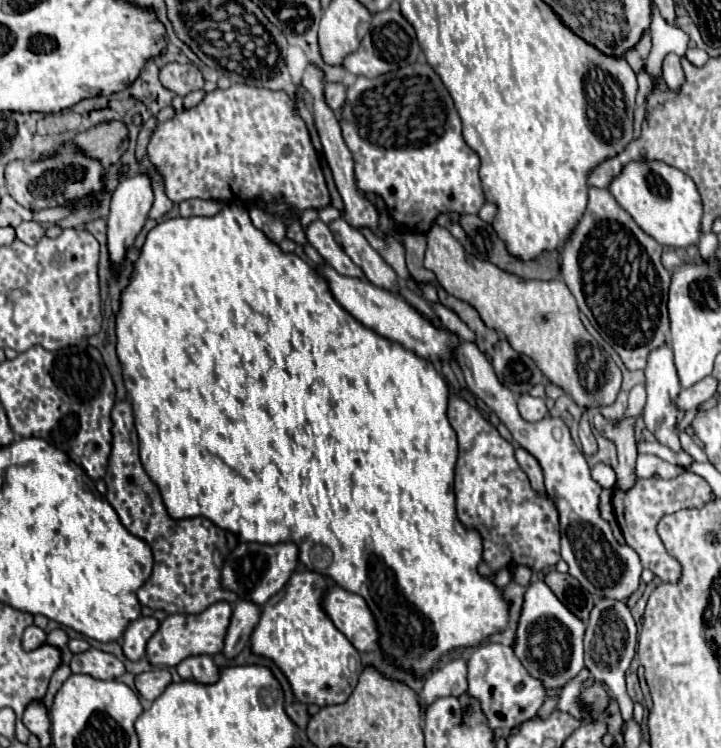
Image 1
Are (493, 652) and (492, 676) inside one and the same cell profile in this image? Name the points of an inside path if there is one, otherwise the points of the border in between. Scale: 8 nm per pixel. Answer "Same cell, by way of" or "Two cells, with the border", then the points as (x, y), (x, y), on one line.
Same cell, by way of (499, 663)

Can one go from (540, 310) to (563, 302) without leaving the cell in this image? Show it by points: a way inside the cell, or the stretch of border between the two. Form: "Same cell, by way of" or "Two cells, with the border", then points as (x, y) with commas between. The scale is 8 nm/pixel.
Same cell, by way of (552, 309)

